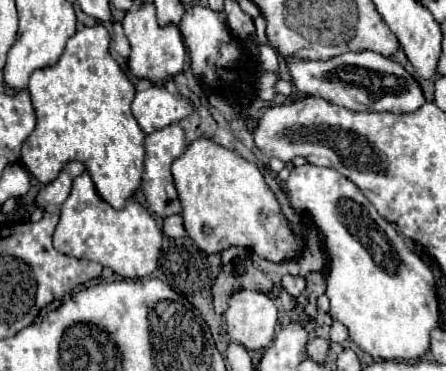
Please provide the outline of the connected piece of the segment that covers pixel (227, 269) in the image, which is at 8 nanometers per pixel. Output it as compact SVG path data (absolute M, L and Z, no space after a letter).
M236 258L230 264L222 266L214 286L214 308L216 314L222 314L228 306L228 298L238 292L238 290L256 290L268 294L274 288L274 282L258 268L248 258Z

